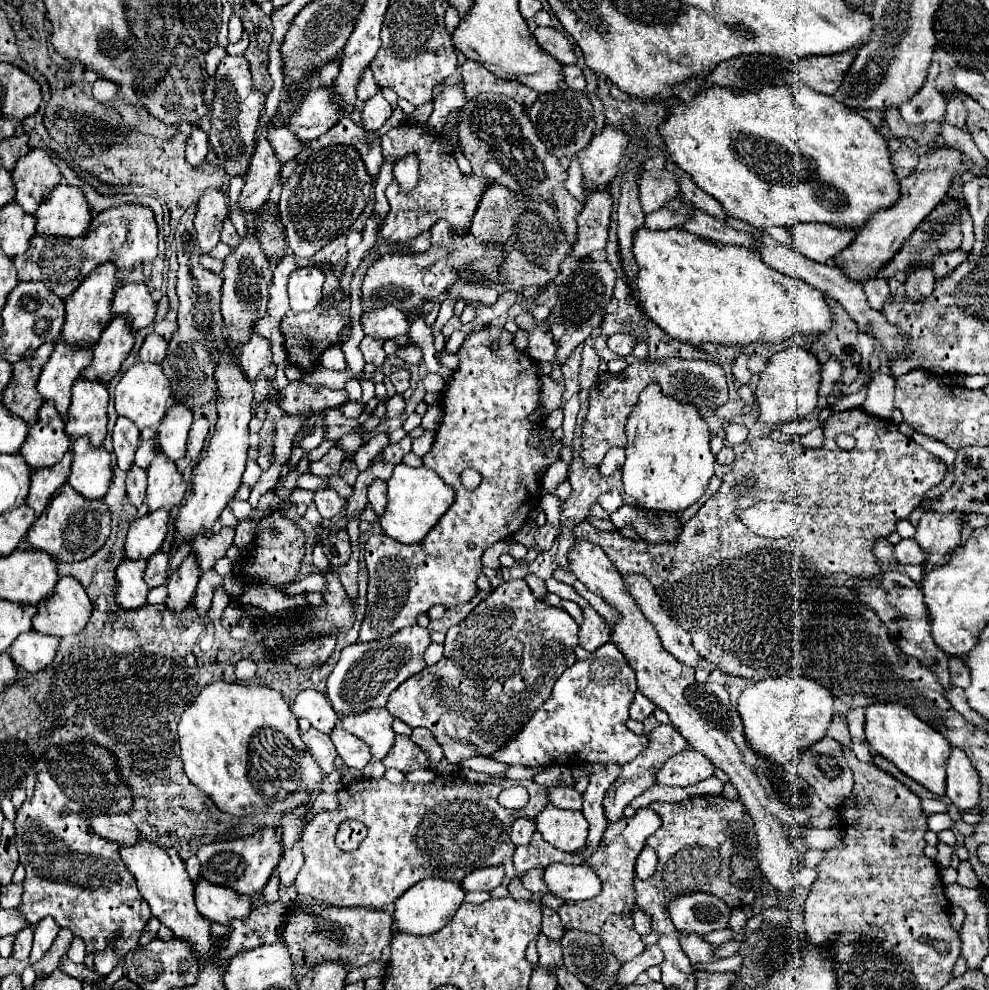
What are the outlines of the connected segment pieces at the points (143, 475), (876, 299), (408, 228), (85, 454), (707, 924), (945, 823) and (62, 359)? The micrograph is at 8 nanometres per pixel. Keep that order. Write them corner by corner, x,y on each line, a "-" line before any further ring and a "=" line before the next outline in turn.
133,465
127,473
127,495
135,507
141,507
147,489
147,471
139,465
=
869,279
869,281
865,281
863,289
865,289
865,295
869,299
869,305
873,309
881,311
883,303
889,297
889,285
887,285
887,281
885,279
=
409,121
393,127
389,133
381,137
381,147
385,157
403,157
409,151
417,151
419,155
419,173
421,181
415,187
411,195
403,195
395,183
391,183
385,191
391,211
387,219
379,227
379,235
393,241
393,243
407,243
409,239
417,237
419,233
427,231
429,225
433,225
437,219
447,219
459,235
469,229
471,217
479,205
479,199
483,195
483,189
489,185
487,179
479,179
475,175
461,175
455,163
453,155
453,145
441,137
441,135
431,135
425,131
419,130
419,125
411,125
=
79,437
71,445
73,453
73,463
71,463
71,475
69,475
69,485
83,495
85,499
103,499
103,495
109,489
111,483
111,455
103,447
91,447
87,437
=
691,893
677,897
667,907
673,925
681,933
707,935
711,931
725,929
729,923
731,909
709,893
=
933,813
933,815
929,815
927,823
929,823
929,829
931,829
931,831
937,831
937,833
943,831
943,829
951,829
951,827
957,827
957,829
965,831
967,835
973,833
973,827
963,825
963,821
953,821
949,813
=
57,341
55,351
45,363
37,391
45,401
53,401
55,409
61,415
67,415
71,403
71,385
79,379
81,371
91,363
91,351
75,351
65,345
65,341

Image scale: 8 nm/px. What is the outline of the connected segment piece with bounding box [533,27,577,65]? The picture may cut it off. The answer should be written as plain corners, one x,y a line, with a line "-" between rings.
537,27
533,35
535,35
537,43
539,43
547,53
551,53
557,61
561,61
563,65
577,61
575,47
573,47
571,41
569,41
563,33
559,33
557,29
553,29
553,27

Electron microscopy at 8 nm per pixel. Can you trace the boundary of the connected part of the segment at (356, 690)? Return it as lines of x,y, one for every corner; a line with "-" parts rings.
413,625
375,643
353,643
341,651
341,657
327,677
327,699
339,715
355,715
369,709
383,709
391,691
405,679
425,669
423,653
431,643
429,631

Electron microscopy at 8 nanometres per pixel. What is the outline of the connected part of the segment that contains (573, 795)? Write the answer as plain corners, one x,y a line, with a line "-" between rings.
549,787
547,789
547,799
553,807
559,807
559,809
582,809
582,794
577,793
573,787

